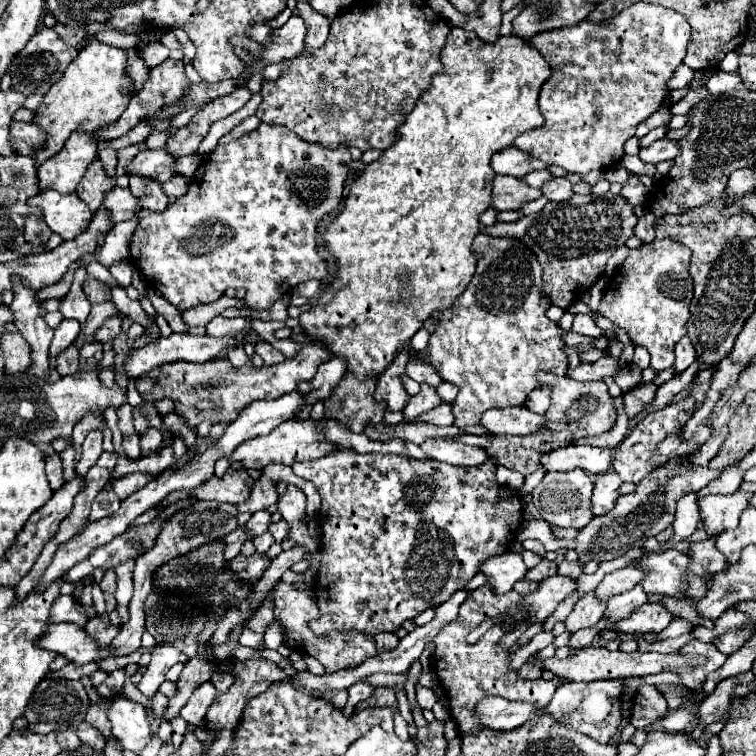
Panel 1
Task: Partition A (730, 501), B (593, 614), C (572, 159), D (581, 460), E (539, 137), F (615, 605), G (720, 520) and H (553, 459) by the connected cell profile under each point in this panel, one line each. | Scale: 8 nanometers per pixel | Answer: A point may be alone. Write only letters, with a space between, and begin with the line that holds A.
A G
B
C E
D H
F

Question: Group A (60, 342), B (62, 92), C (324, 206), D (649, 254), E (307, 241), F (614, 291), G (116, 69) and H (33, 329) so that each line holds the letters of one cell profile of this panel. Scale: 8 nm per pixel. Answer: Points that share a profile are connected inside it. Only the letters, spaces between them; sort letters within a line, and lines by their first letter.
A
B G
C E
D F
H

